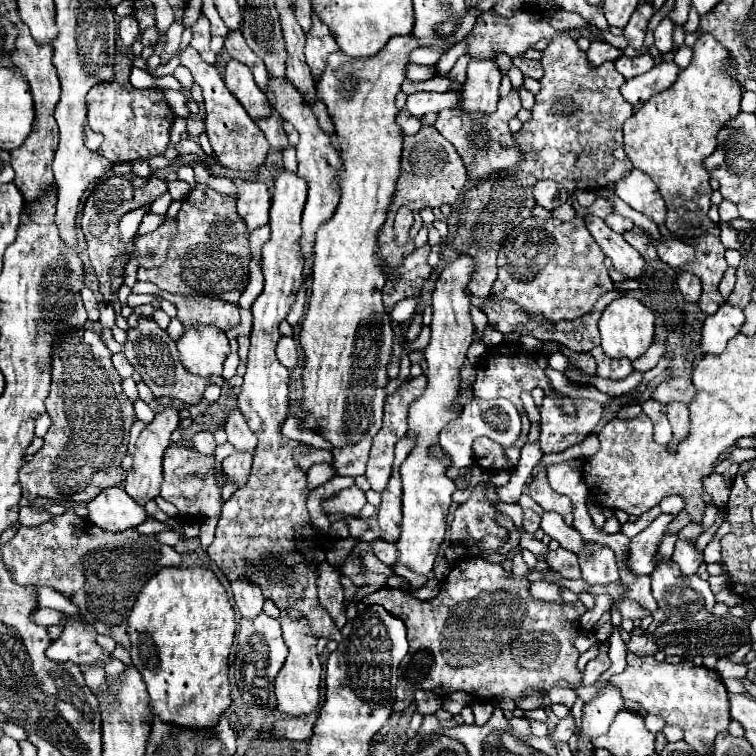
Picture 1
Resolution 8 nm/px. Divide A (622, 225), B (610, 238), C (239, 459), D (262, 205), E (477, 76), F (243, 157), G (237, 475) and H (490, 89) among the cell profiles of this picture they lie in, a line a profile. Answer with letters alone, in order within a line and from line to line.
A
B
C G
D
E H
F

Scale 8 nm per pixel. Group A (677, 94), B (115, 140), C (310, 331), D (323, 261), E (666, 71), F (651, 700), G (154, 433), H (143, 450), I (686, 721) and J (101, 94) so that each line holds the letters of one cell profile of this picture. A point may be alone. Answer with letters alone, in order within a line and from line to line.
A
B J
C D
E
F I
G H

